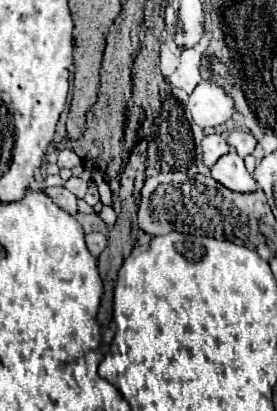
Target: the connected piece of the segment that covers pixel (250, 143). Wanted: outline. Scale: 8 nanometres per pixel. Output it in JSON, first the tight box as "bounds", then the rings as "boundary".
{"bounds":[228,131,256,157],"boundary":[[[234,131],[228,135],[228,144],[231,149],[236,150],[242,157],[246,157],[248,153],[254,151],[256,147],[256,137],[250,131]]]}

